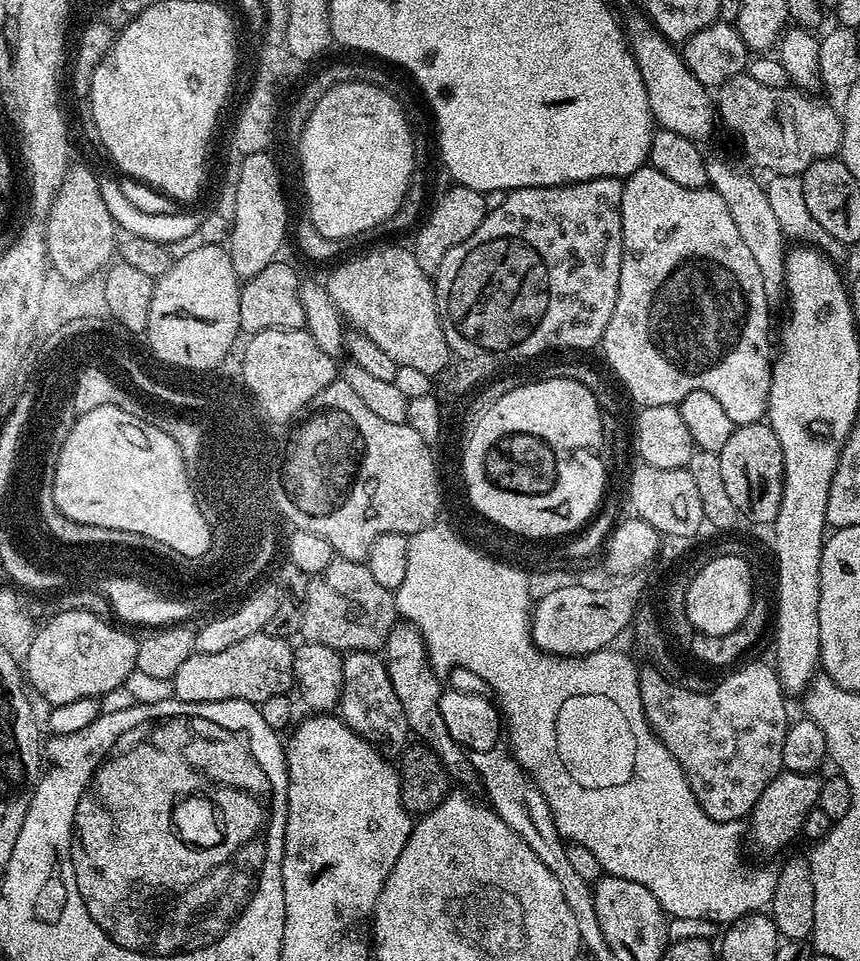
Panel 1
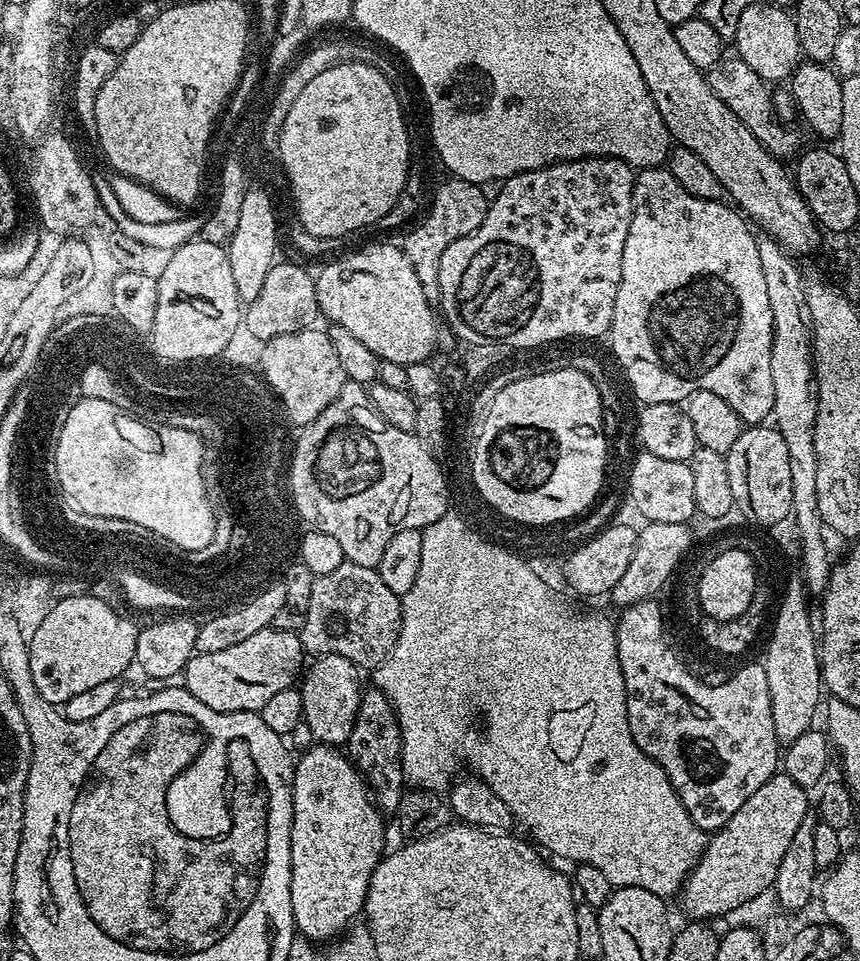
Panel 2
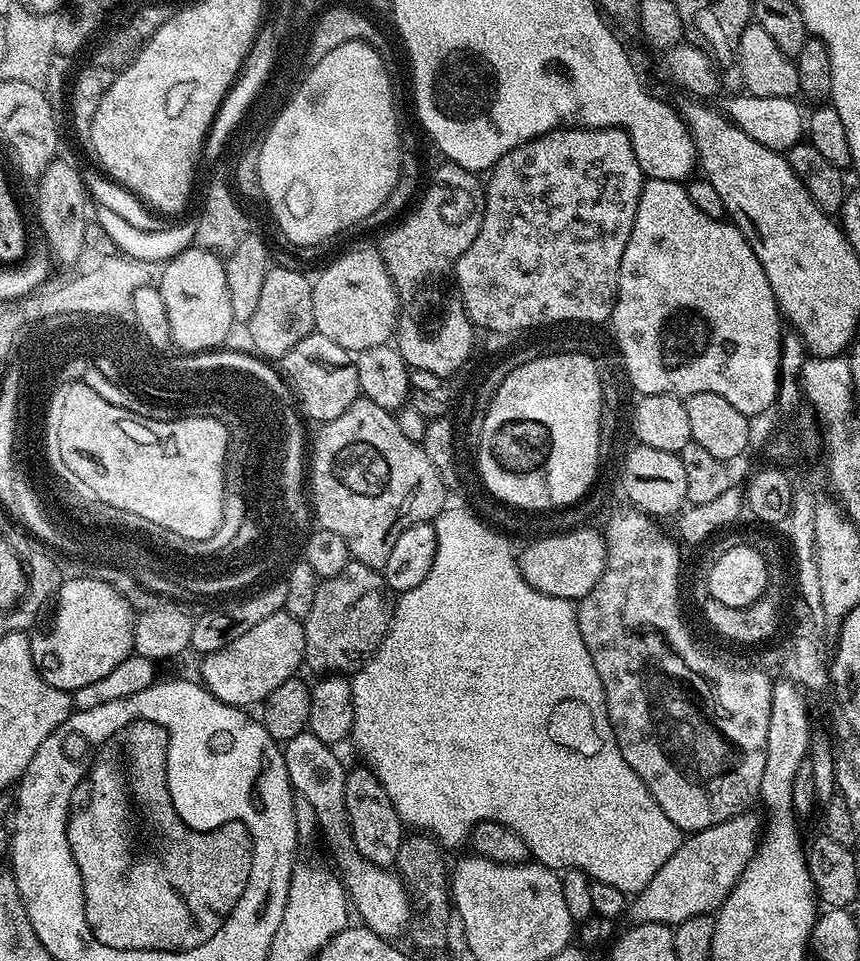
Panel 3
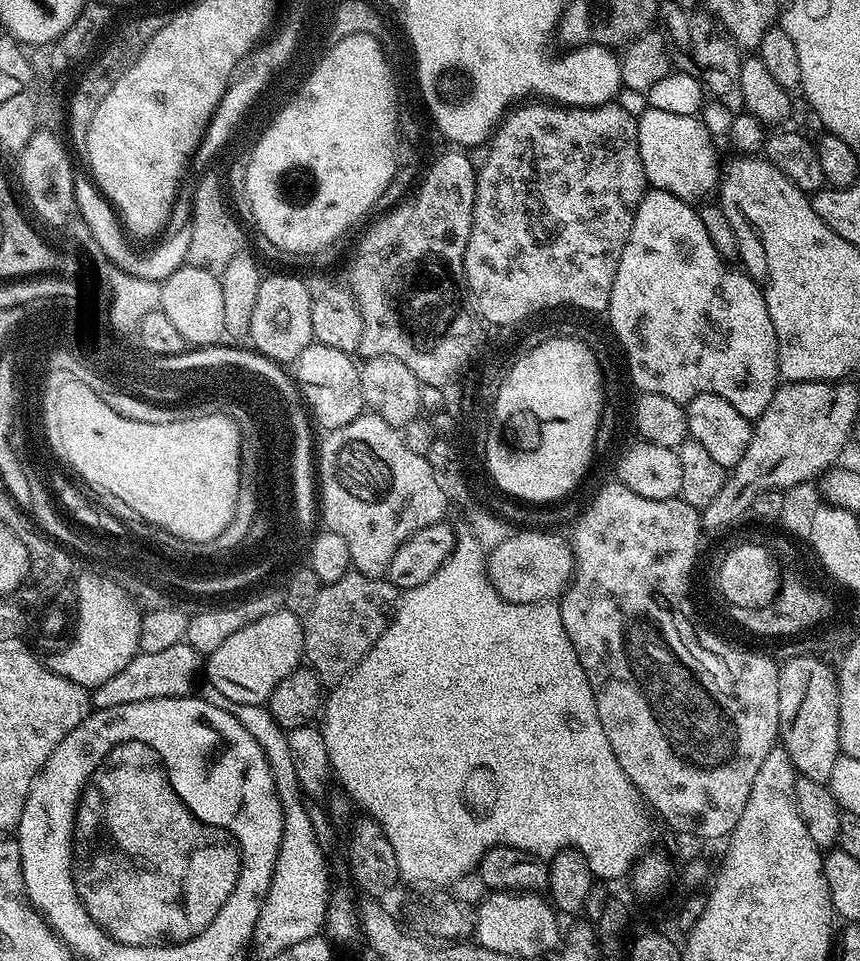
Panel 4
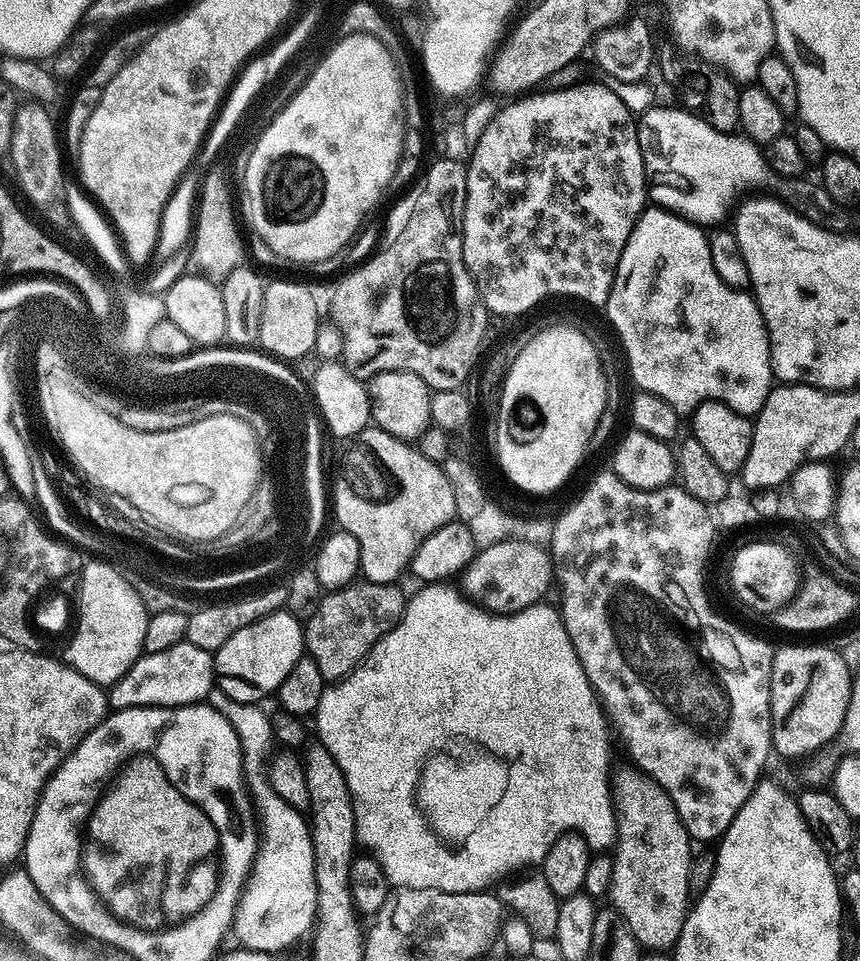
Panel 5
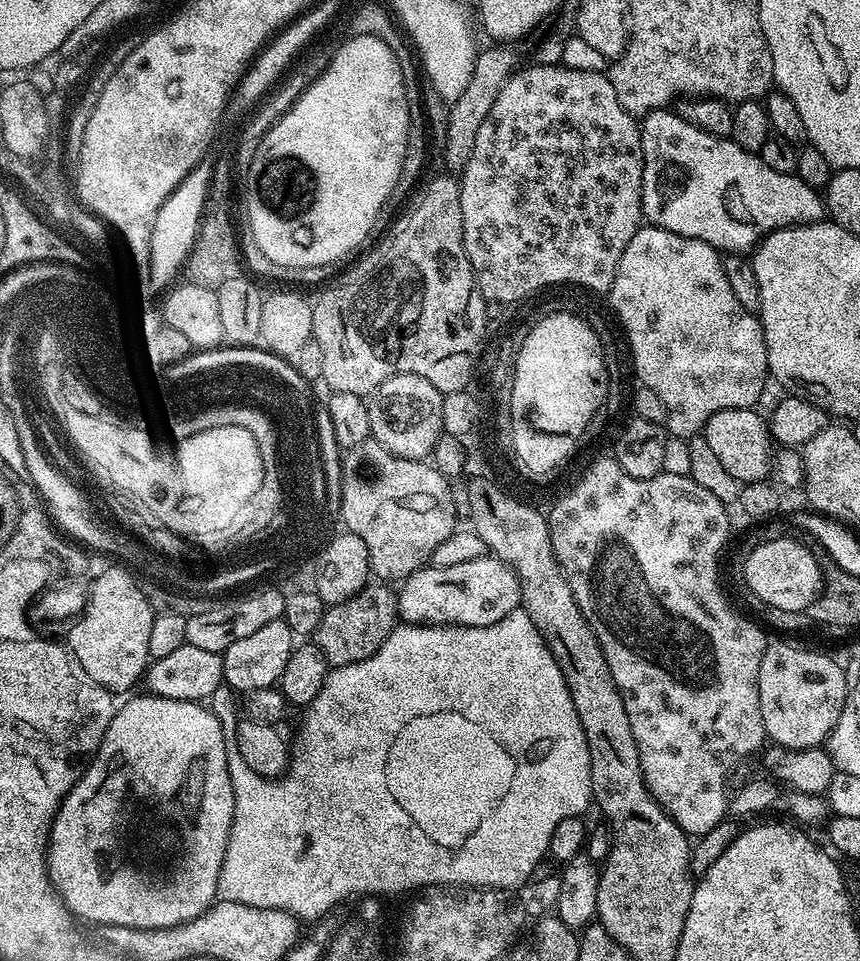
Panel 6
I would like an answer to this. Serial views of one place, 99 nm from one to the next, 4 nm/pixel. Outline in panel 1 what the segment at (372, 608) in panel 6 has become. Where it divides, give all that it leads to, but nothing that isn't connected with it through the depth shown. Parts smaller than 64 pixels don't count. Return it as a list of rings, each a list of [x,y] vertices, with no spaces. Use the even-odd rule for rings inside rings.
[[[333,558],[326,570],[311,573],[302,601],[301,637],[310,643],[321,643],[334,651],[379,653],[387,645],[390,630],[398,622],[396,597],[370,574],[367,563]]]

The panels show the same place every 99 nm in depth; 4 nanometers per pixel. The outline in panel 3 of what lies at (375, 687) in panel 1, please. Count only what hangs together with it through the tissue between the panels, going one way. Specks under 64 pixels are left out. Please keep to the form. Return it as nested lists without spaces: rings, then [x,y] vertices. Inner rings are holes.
[[[359,767],[354,770],[352,768],[345,778],[345,810],[348,813],[348,830],[353,836],[358,854],[364,860],[373,863],[374,866],[391,869],[396,863],[400,842],[406,835],[406,825],[400,819],[398,810],[394,810],[394,806],[390,802],[390,794],[386,794],[386,790],[382,790],[382,782],[378,782],[378,778],[368,767]]]

